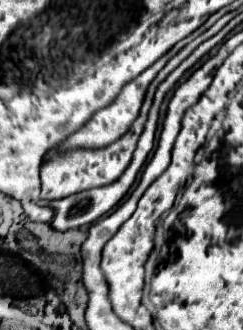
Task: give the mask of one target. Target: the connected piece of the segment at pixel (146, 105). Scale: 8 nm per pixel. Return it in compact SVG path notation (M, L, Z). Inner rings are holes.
M151 86L147 90L145 102L143 102L141 112L139 112L139 118L133 122L129 132L123 134L117 142L113 142L113 144L109 144L107 148L101 148L101 150L73 150L73 152L67 152L67 154L53 156L53 160L41 168L41 196L45 200L61 200L61 198L67 198L71 194L77 194L77 192L83 192L83 190L89 190L89 188L107 186L107 184L115 182L131 162L133 150L135 150L137 140L143 132L147 112L149 112L151 102L153 102L153 92L155 92L155 86Z

